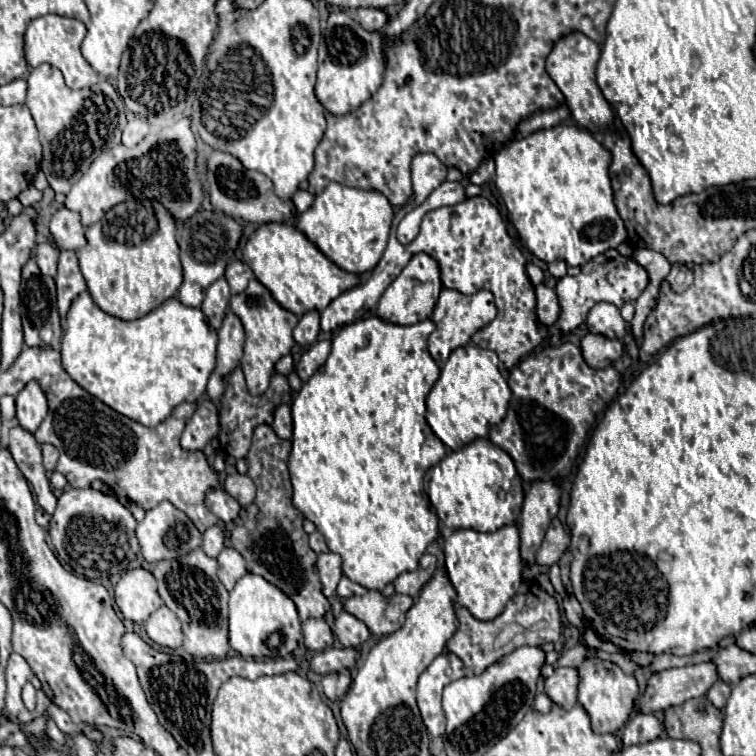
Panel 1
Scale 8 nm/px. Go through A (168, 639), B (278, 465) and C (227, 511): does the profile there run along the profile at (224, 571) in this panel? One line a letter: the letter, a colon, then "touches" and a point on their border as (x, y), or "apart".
A: apart
B: touches (240, 554)
C: apart

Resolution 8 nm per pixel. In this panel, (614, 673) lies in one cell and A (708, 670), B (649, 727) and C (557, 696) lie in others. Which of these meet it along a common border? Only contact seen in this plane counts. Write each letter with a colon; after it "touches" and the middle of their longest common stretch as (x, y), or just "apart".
A: touches (635, 702)
B: touches (625, 722)
C: touches (578, 684)

